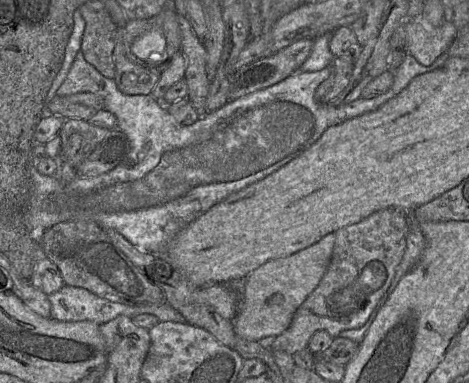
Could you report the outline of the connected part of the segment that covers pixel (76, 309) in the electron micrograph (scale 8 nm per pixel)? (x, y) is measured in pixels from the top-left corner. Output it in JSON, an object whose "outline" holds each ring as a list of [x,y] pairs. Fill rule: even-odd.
{"outline":[[[64,285],[60,290],[48,295],[51,304],[51,318],[59,321],[92,321],[98,324],[108,322],[118,316],[132,318],[138,314],[152,314],[160,321],[185,323],[184,316],[168,303],[164,304],[124,304],[101,298],[87,289]]]}

